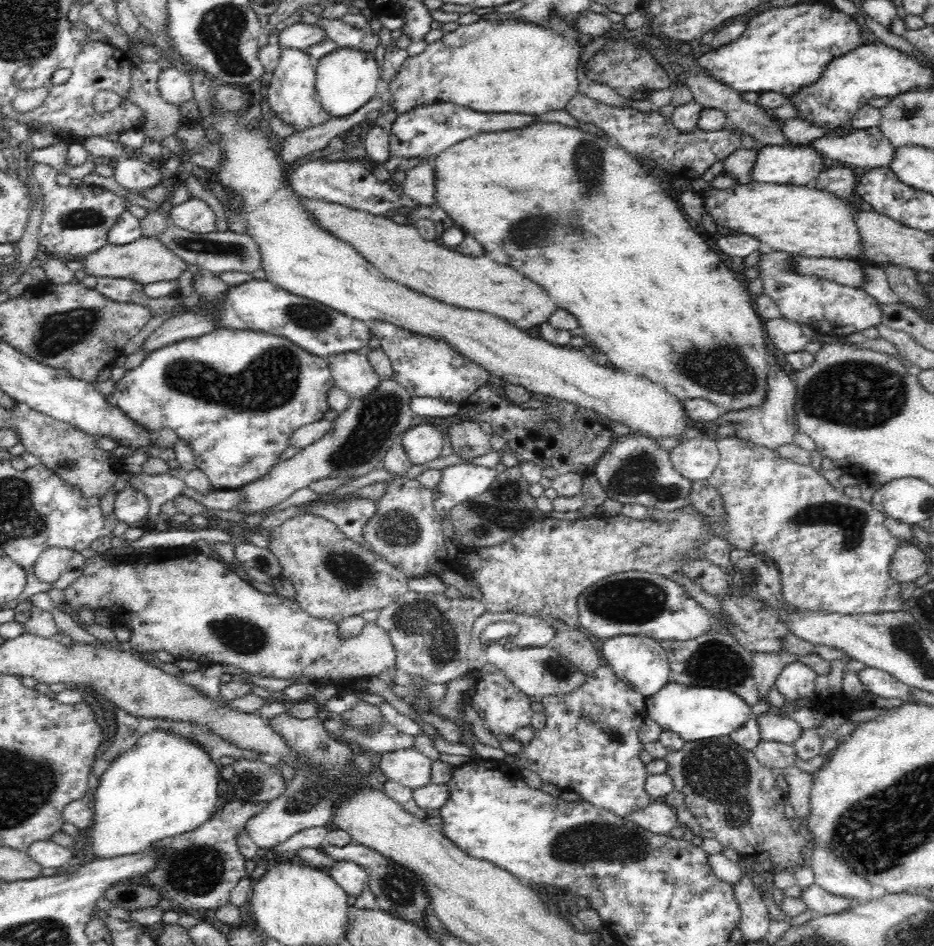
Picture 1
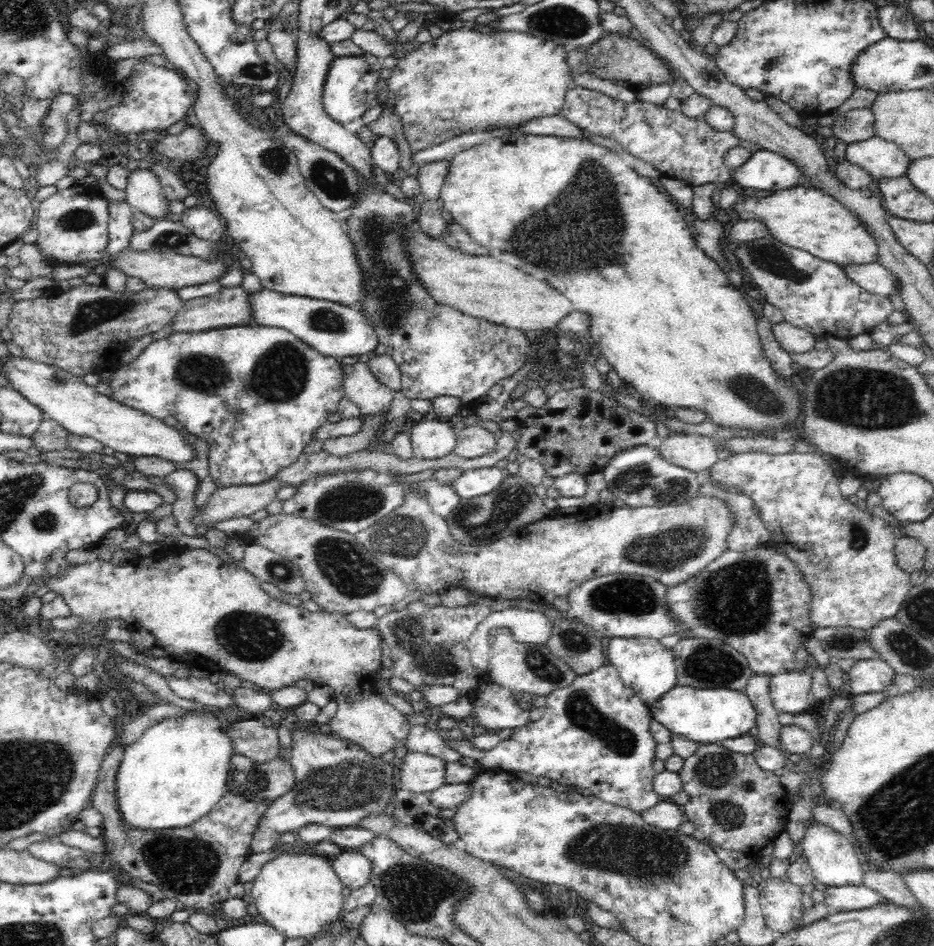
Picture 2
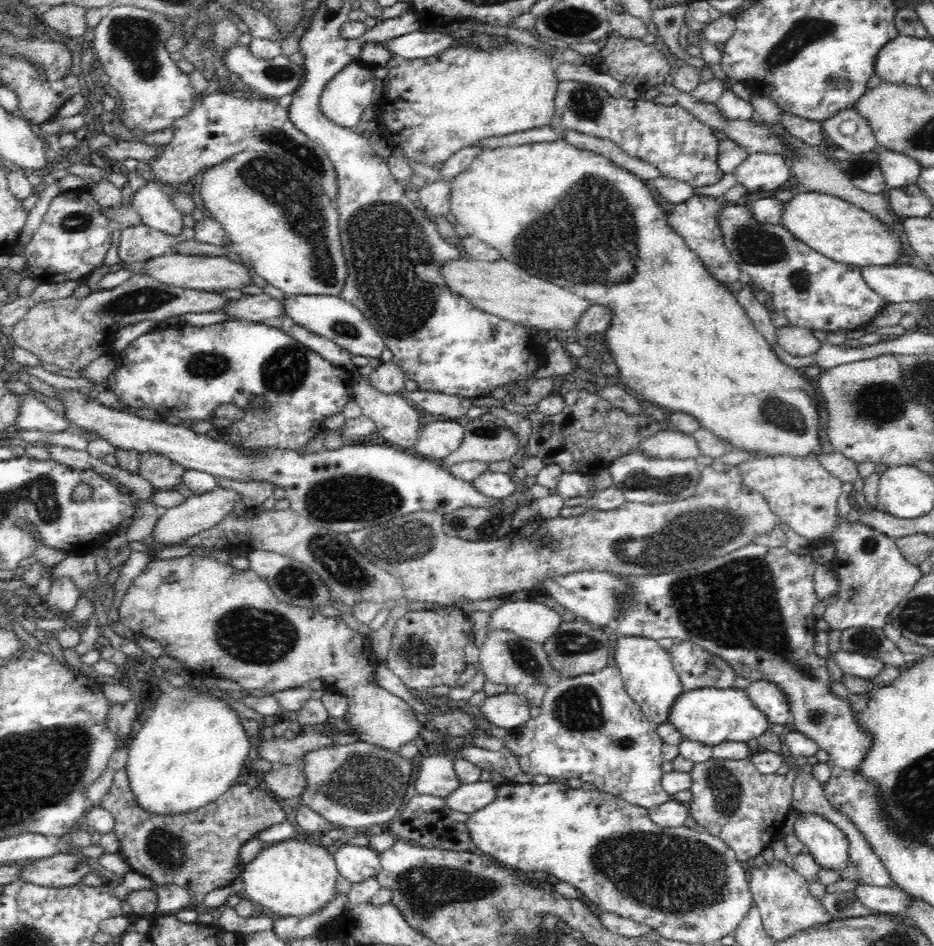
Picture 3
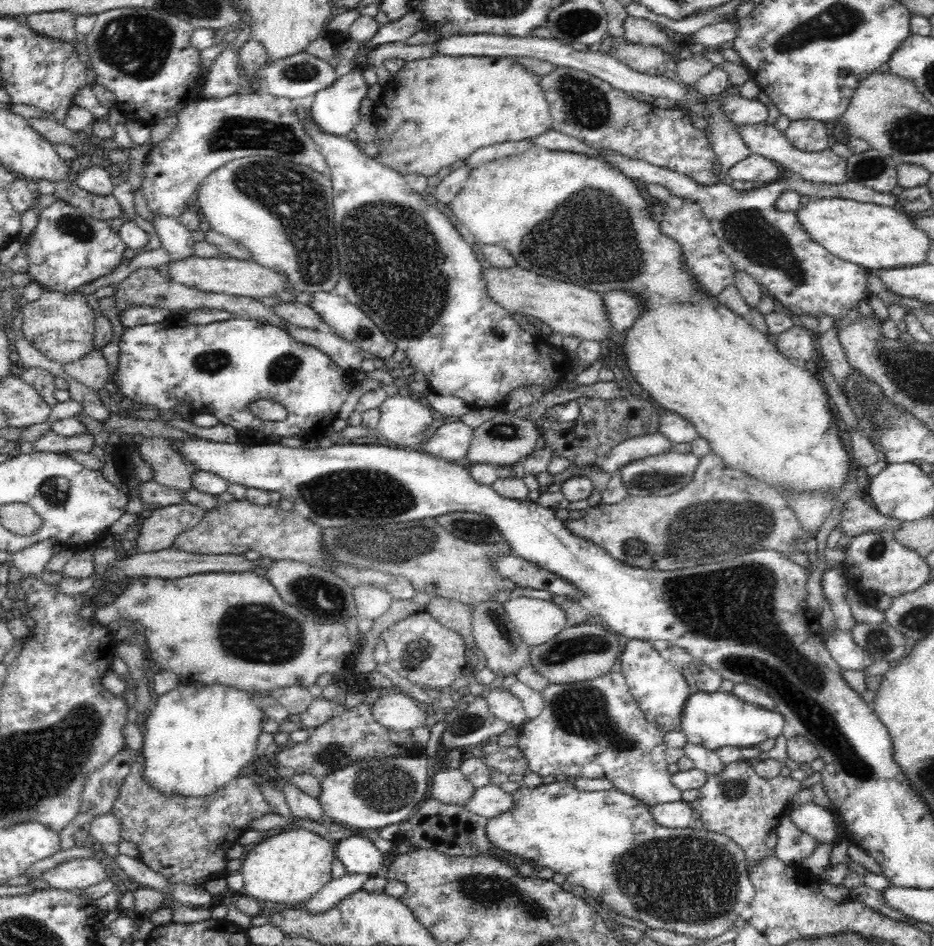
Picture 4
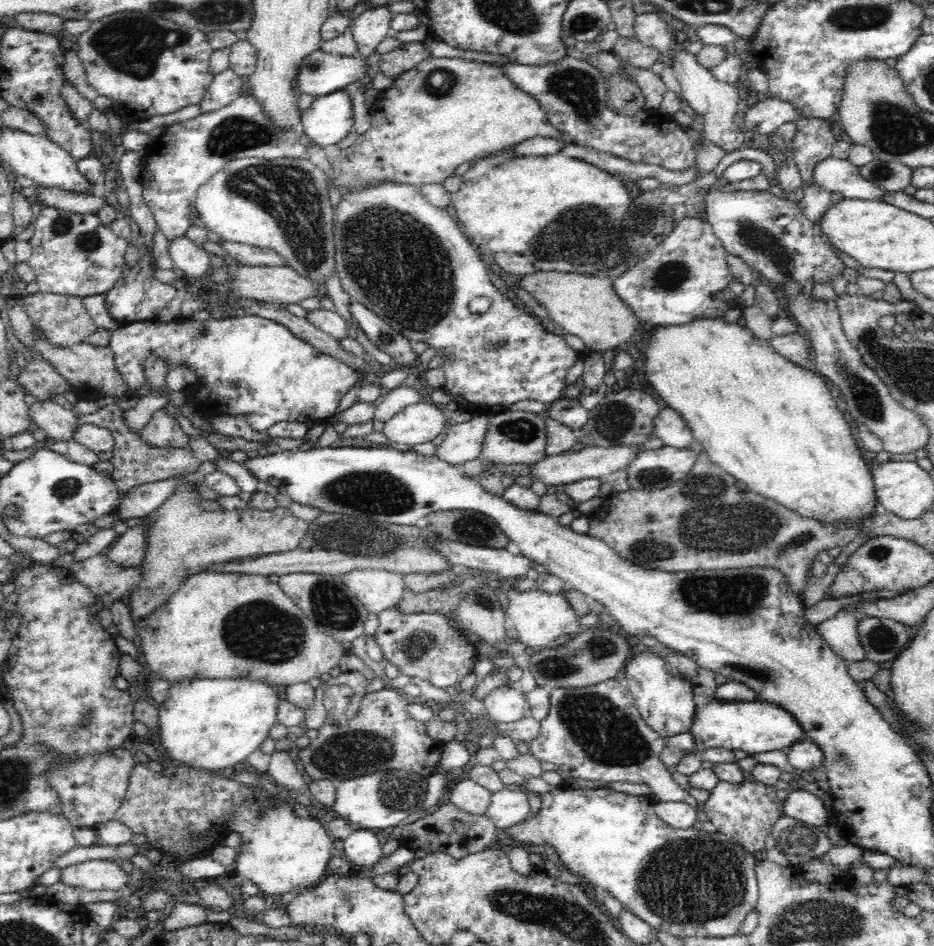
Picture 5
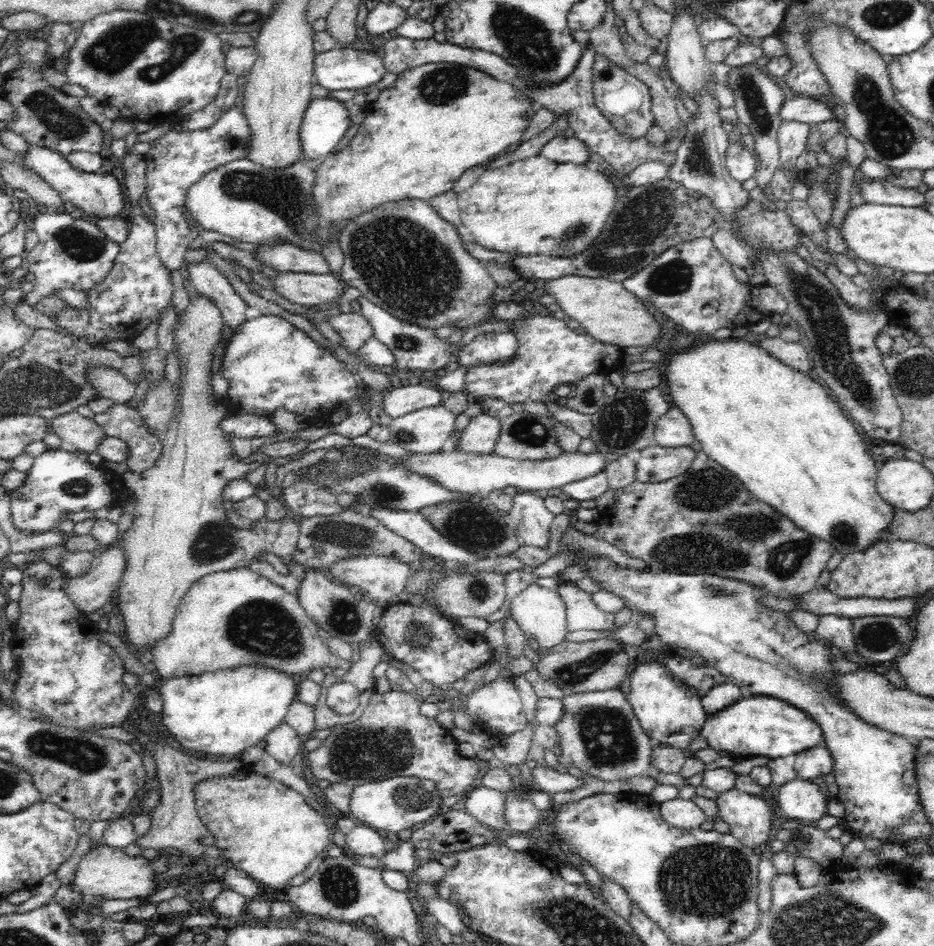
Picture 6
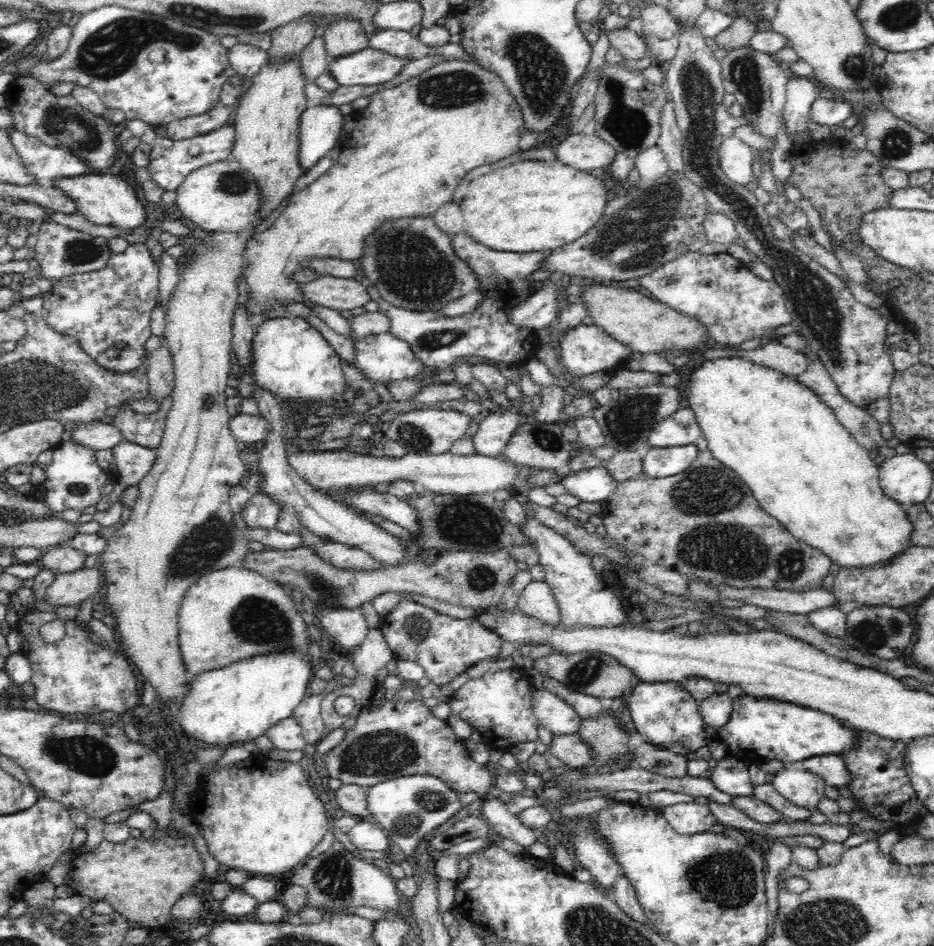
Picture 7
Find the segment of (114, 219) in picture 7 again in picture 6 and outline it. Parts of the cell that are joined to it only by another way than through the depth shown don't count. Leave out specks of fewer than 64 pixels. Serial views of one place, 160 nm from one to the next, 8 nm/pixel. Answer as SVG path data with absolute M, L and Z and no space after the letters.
M31 145L27 154L18 156L23 159L23 163L32 169L36 175L40 175L51 188L62 196L65 202L70 202L74 207L84 210L90 216L98 218L120 218L118 214L122 212L122 190L118 180L109 173L89 173L78 170L64 159L64 155L50 148Z

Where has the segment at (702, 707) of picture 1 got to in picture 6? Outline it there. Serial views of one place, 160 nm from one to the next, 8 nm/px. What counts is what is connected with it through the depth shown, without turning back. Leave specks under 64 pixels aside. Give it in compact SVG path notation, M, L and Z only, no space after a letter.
M772 696L741 697L737 702L715 712L708 718L700 735L714 750L726 750L734 756L768 756L784 758L790 754L800 754L810 750L818 743L824 744L824 732L818 722L812 720L806 712Z

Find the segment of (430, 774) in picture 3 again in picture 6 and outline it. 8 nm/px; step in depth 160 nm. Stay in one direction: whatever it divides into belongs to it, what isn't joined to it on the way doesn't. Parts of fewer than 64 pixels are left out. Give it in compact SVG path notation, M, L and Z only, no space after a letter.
M477 784L472 792L466 794L465 811L486 826L506 832L510 830L504 818L506 794L499 790Z

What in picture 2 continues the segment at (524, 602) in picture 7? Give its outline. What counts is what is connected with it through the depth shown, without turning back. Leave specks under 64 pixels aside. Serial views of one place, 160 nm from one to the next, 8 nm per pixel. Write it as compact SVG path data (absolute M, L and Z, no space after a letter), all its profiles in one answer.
M518 607L500 608L490 614L476 627L467 642L471 652L471 666L480 669L484 677L490 658L498 654L498 650L506 649L511 641L520 641L535 645L546 645L553 629L553 622L542 612Z

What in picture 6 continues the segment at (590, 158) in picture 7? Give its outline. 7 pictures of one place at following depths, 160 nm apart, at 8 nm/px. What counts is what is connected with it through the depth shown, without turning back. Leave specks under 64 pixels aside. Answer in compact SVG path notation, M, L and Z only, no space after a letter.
M558 136L543 146L540 154L556 162L572 162L585 165L591 155L584 141L572 137Z

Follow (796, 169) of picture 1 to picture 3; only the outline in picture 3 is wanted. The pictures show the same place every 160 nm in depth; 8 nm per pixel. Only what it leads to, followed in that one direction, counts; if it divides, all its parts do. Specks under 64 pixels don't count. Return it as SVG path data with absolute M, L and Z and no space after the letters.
M754 153L748 155L733 172L739 184L742 184L748 195L772 194L777 190L784 189L790 178L790 168L786 160L776 154Z

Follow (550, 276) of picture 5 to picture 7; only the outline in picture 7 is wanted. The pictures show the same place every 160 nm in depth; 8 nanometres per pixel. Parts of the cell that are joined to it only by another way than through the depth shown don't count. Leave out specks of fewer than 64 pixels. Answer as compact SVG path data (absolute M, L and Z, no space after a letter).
M617 283L585 286L581 302L588 309L596 327L604 329L614 340L624 343L632 352L660 353L660 350L692 350L704 348L708 342L708 326L688 317L656 299L646 298L638 291L621 288Z

